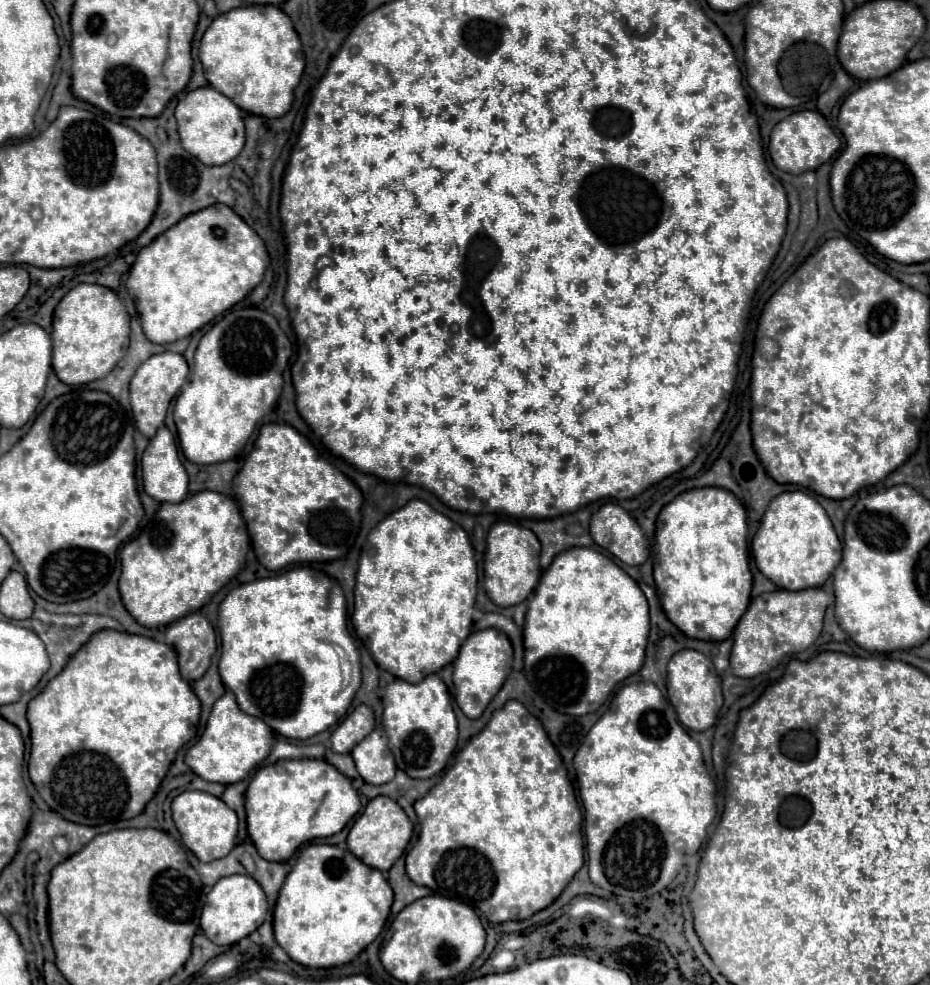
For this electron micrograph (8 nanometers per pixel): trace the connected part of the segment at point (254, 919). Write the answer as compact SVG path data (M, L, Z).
M228 875L220 879L208 893L199 919L200 928L216 945L234 945L264 923L266 909L266 895L250 875Z

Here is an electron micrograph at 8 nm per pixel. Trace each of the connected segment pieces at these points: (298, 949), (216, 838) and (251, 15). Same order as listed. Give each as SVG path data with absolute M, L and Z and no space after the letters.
M314 843L302 849L294 869L288 873L274 909L276 943L290 955L292 961L306 967L336 967L350 963L366 949L384 929L392 906L392 889L384 875L356 859L350 851L336 845Z
M184 791L172 801L172 813L176 829L182 835L184 845L200 859L212 861L228 855L236 845L238 833L237 814L218 797L204 793L204 791Z
M248 5L216 17L202 37L200 61L204 65L208 83L216 91L228 95L242 111L268 119L282 117L292 107L294 87L298 85L300 75L304 71L304 53L300 39L288 15L284 15L284 11L276 5Z

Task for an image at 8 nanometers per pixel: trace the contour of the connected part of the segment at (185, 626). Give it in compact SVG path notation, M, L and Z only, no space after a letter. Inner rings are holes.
M190 613L166 629L164 643L176 649L182 677L194 683L210 667L216 651L216 633L204 615Z

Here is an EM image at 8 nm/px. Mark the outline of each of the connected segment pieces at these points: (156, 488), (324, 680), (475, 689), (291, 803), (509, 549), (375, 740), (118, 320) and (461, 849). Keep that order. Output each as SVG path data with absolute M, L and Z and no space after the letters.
M160 427L156 435L150 439L150 445L146 447L142 455L142 479L144 479L144 491L148 487L148 495L156 501L168 501L168 503L180 503L188 495L188 475L178 459L178 449L174 443L172 433L168 427Z
M294 566L274 577L240 584L220 603L218 631L222 651L218 671L244 713L262 719L290 739L308 739L346 715L360 687L360 655L346 627L344 593L330 575Z
M482 629L470 633L462 643L454 661L454 699L468 719L478 719L492 697L502 689L512 667L512 645L508 637L498 629Z
M280 759L258 769L245 794L248 835L258 853L274 862L287 862L306 841L340 833L344 825L360 811L360 799L348 777L340 775L326 759Z
M501 521L492 525L486 541L488 549L484 557L484 587L488 597L500 607L510 607L526 601L542 573L538 565L541 551L538 537L518 523Z
M374 729L368 739L358 743L352 751L358 773L370 785L384 785L394 779L396 763L388 749L388 737L382 729Z
M80 283L56 305L52 331L52 367L66 385L84 385L106 377L122 359L130 339L130 315L120 297L102 285Z
M508 701L502 709L494 711L494 715L488 721L488 725L466 743L466 747L456 755L454 765L442 775L442 781L438 785L434 785L424 797L420 797L414 803L414 809L416 809L418 821L422 825L422 831L420 831L420 837L418 837L416 845L406 855L406 873L408 873L408 877L414 883L432 889L436 895L456 899L460 903L466 903L466 905L474 907L478 913L482 913L492 923L524 921L524 919L532 917L534 913L542 911L544 907L548 907L564 891L564 887L570 883L570 879L576 875L576 871L584 865L582 811L578 807L574 789L572 789L572 785L568 781L564 763L562 763L558 751L554 749L554 745L550 743L542 723L534 715L530 715L526 711L526 707L522 703L518 703L518 701Z

